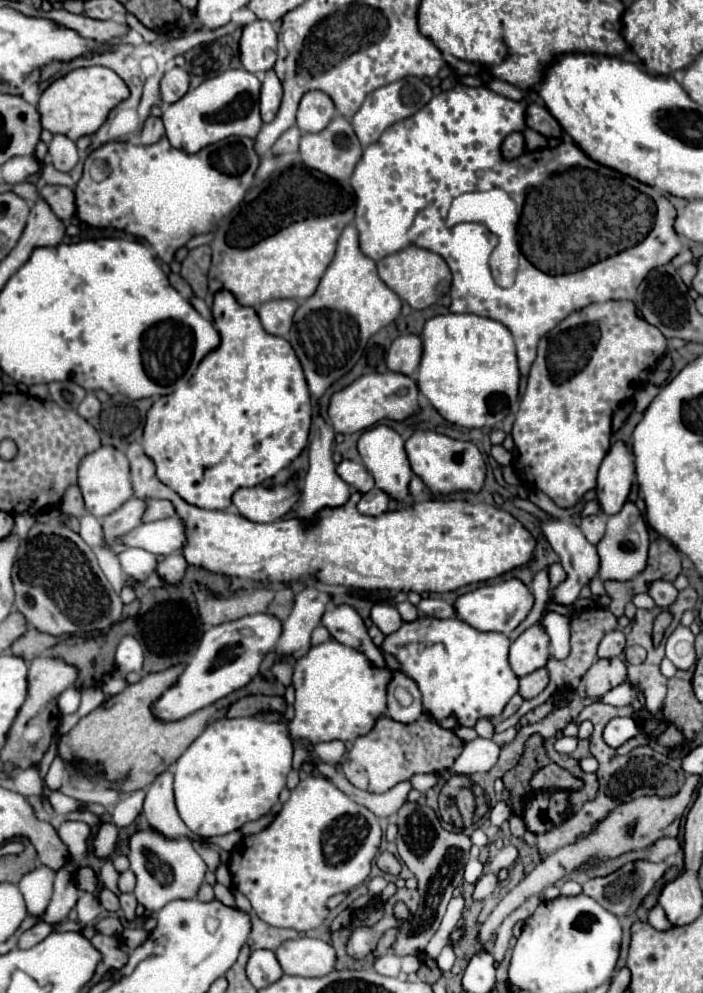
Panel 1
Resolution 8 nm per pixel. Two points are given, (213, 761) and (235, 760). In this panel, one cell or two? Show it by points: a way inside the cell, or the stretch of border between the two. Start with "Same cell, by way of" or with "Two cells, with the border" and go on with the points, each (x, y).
Same cell, by way of (224, 761)

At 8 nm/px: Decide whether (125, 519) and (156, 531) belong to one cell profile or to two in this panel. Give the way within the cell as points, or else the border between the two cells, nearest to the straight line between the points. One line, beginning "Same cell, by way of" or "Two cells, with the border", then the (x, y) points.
Two cells, with the border (120, 545), (120, 539), (123, 537), (123, 534), (129, 533), (132, 529), (136, 529), (136, 527), (139, 527), (143, 522)

